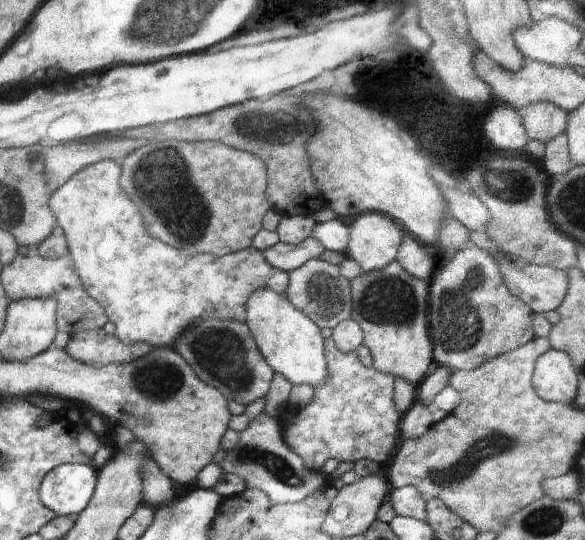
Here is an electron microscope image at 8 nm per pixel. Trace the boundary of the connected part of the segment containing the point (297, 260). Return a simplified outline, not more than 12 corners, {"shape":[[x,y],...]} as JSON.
{"shape":[[310,235],[302,244],[279,241],[262,251],[270,266],[291,273],[325,247]]}

